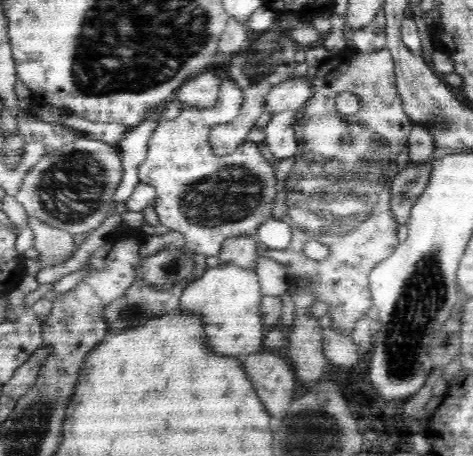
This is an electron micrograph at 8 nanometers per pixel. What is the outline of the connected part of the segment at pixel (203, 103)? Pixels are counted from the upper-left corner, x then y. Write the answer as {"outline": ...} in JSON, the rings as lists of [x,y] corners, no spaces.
{"outline":[[[200,73],[187,80],[174,95],[182,107],[208,108],[216,104],[221,82],[216,74]]]}

